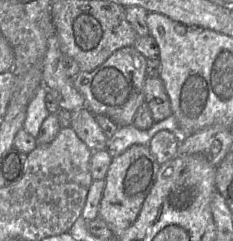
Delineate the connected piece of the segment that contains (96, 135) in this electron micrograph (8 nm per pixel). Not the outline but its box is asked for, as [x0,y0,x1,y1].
[71,107,108,152]

